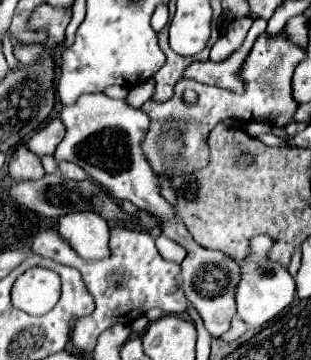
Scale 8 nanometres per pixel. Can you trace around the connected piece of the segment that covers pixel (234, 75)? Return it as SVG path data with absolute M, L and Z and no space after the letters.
M263 19L255 21L241 45L241 49L237 49L227 61L221 61L221 63L213 63L213 61L191 63L185 71L185 77L195 79L195 81L205 83L205 85L221 87L221 89L227 89L227 91L233 91L233 93L243 93L245 87L243 87L243 79L239 77L239 69L243 67L243 63L257 37L265 32L266 27L267 21Z

